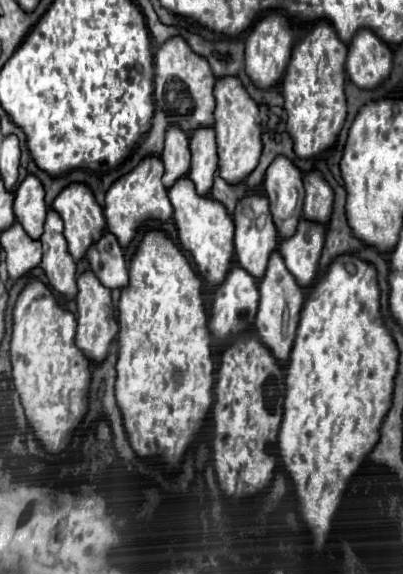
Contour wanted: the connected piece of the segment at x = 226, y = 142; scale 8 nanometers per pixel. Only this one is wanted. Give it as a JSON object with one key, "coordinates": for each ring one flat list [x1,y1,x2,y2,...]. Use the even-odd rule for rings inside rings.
{"coordinates":[[219,77,215,83,215,133,217,133,217,149,219,149,219,175,229,181,237,183,247,177,259,163,261,155,261,117,259,107,243,87,239,77]]}

